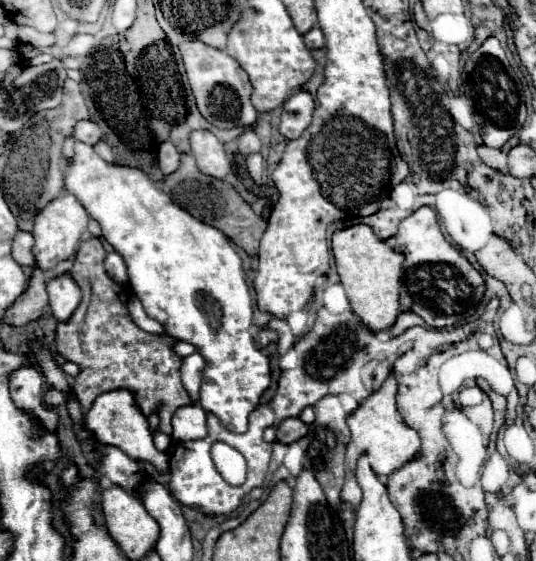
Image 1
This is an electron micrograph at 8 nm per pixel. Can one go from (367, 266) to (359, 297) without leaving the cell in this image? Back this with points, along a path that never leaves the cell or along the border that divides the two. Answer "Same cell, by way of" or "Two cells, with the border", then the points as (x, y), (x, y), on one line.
Same cell, by way of (368, 283)

